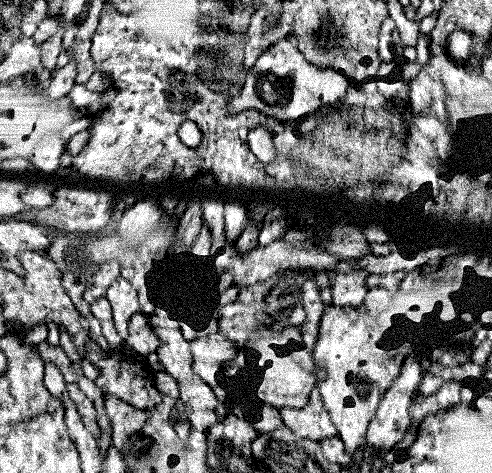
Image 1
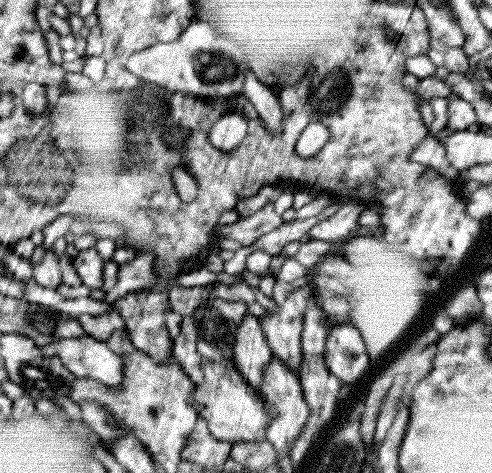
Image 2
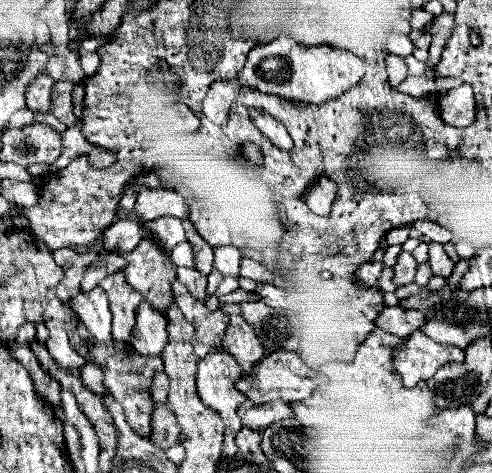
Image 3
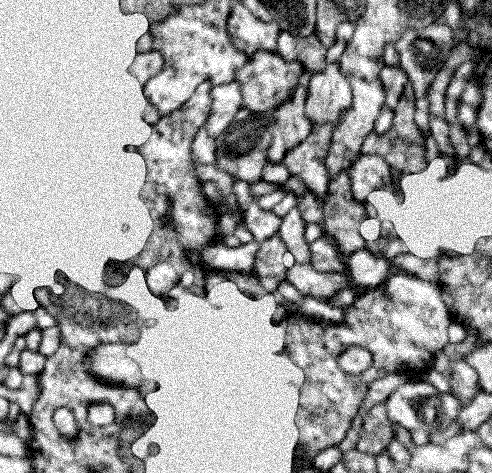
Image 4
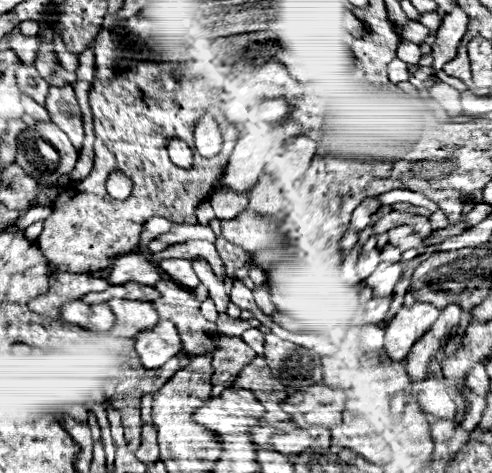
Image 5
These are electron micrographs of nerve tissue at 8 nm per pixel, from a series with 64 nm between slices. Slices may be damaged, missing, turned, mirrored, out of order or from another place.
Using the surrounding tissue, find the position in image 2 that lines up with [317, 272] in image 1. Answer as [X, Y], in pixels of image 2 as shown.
[174, 305]

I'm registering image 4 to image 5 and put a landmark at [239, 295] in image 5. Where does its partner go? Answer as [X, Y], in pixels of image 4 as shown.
[266, 226]

